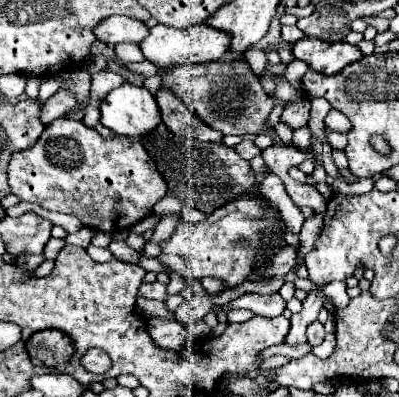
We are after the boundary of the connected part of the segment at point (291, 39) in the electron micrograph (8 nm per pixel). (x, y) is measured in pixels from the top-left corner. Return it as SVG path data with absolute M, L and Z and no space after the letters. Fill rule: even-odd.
M283 25L281 35L283 35L283 41L285 43L295 43L295 41L299 41L299 39L305 37L303 33L299 33L299 29L295 25Z

